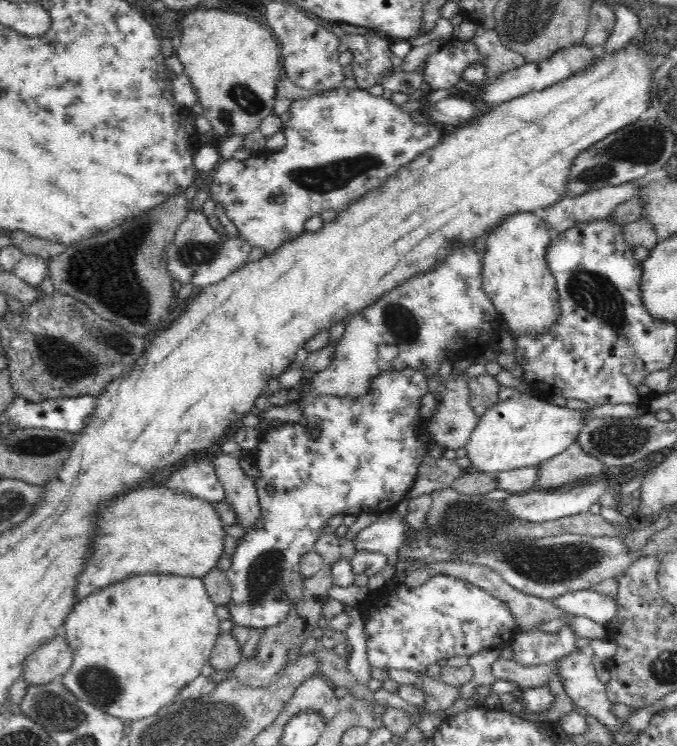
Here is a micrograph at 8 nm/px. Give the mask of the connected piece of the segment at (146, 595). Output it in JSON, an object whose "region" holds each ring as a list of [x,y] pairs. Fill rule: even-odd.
{"region":[[[144,574],[144,576],[134,576],[130,580],[118,582],[114,586],[108,586],[106,590],[100,590],[92,594],[90,598],[84,598],[74,605],[72,612],[65,622],[67,644],[73,650],[73,664],[62,676],[63,685],[71,694],[92,706],[98,707],[102,712],[111,714],[116,718],[124,720],[142,720],[154,716],[164,706],[176,702],[182,690],[189,686],[202,673],[204,666],[211,660],[211,653],[216,640],[220,634],[220,620],[216,616],[216,604],[209,597],[205,589],[204,581],[194,576],[174,576],[173,574]]]}

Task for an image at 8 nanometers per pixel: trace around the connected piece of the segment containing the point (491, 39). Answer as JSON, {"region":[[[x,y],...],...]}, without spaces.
{"region":[[[478,22],[478,29],[472,39],[477,46],[483,62],[487,80],[500,78],[506,71],[518,68],[525,63],[525,58],[518,52],[510,50],[501,40],[496,29],[484,29]]]}

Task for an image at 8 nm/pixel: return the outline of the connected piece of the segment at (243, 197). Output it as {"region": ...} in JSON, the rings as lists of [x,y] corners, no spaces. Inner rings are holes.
{"region":[[[342,86],[341,88],[332,89],[330,93],[323,93],[316,96],[308,96],[303,99],[293,100],[291,102],[289,113],[290,118],[282,128],[282,132],[286,136],[286,146],[279,152],[272,152],[268,150],[253,151],[248,160],[222,160],[218,164],[216,170],[211,173],[212,180],[209,187],[210,199],[216,201],[226,209],[226,215],[234,222],[238,229],[239,235],[250,245],[263,248],[265,254],[274,254],[282,244],[296,240],[300,234],[305,230],[304,224],[313,216],[320,216],[325,210],[332,209],[336,213],[347,210],[351,205],[359,202],[365,198],[369,192],[376,190],[376,188],[384,187],[397,173],[405,168],[407,165],[414,163],[423,153],[428,150],[434,149],[442,141],[442,127],[432,121],[428,123],[414,123],[412,121],[412,112],[420,110],[423,106],[423,101],[408,101],[403,105],[398,105],[394,98],[386,99],[381,96],[374,96],[368,93],[367,89],[347,89]]]}

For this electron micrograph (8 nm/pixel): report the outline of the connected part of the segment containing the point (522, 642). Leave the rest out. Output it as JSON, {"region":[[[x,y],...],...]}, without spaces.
{"region":[[[570,624],[562,626],[558,632],[519,632],[514,643],[514,660],[523,666],[556,663],[576,650],[578,638]]]}

